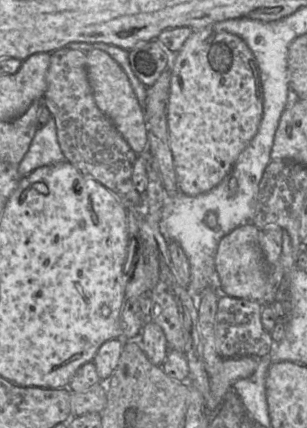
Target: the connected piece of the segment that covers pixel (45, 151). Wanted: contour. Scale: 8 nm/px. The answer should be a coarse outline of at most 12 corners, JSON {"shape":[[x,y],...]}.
{"shape":[[51,115],[18,165],[24,177],[68,161]]}

